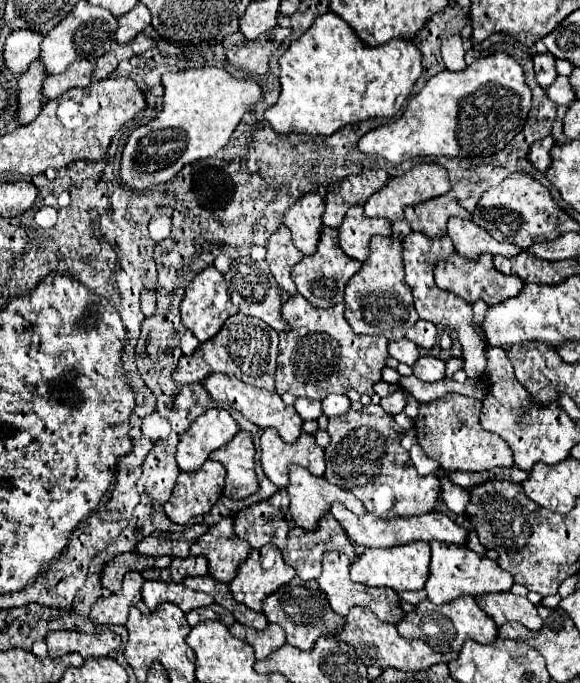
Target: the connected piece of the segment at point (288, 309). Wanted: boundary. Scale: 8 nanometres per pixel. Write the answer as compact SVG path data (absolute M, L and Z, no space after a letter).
M295 293L289 301L281 307L283 319L291 325L291 331L279 333L279 357L277 357L277 373L275 373L275 391L283 395L285 391L295 397L309 397L309 399L325 399L329 393L347 393L351 389L359 391L361 395L373 395L373 385L381 379L381 369L387 359L387 339L383 337L369 337L357 335L347 319L343 317L343 303L333 305L329 309L313 307L303 295Z

